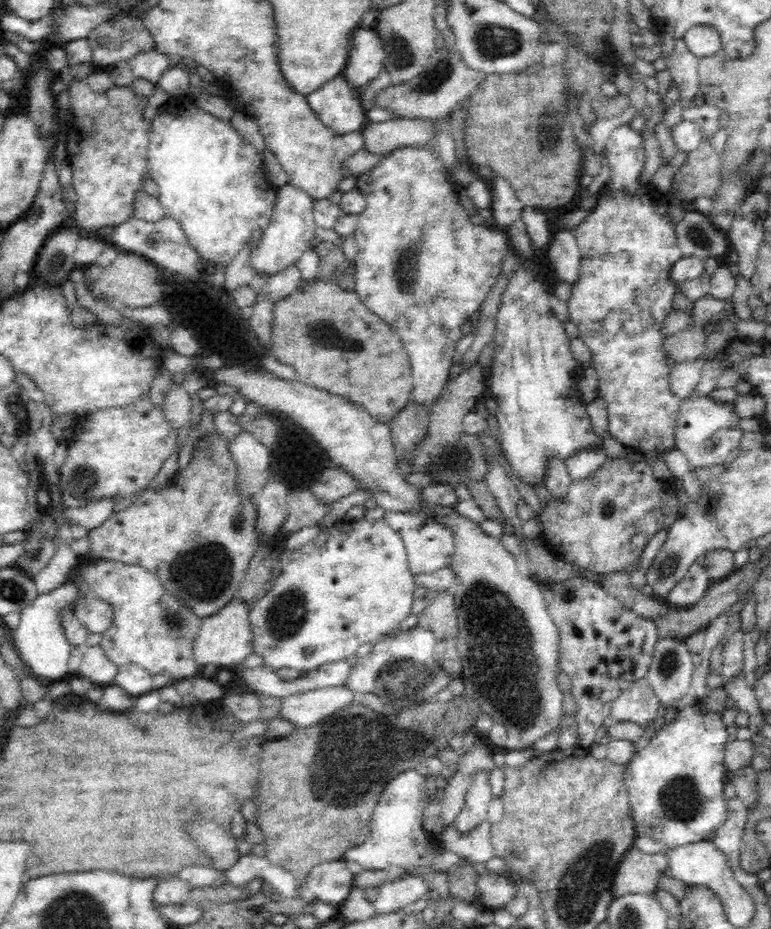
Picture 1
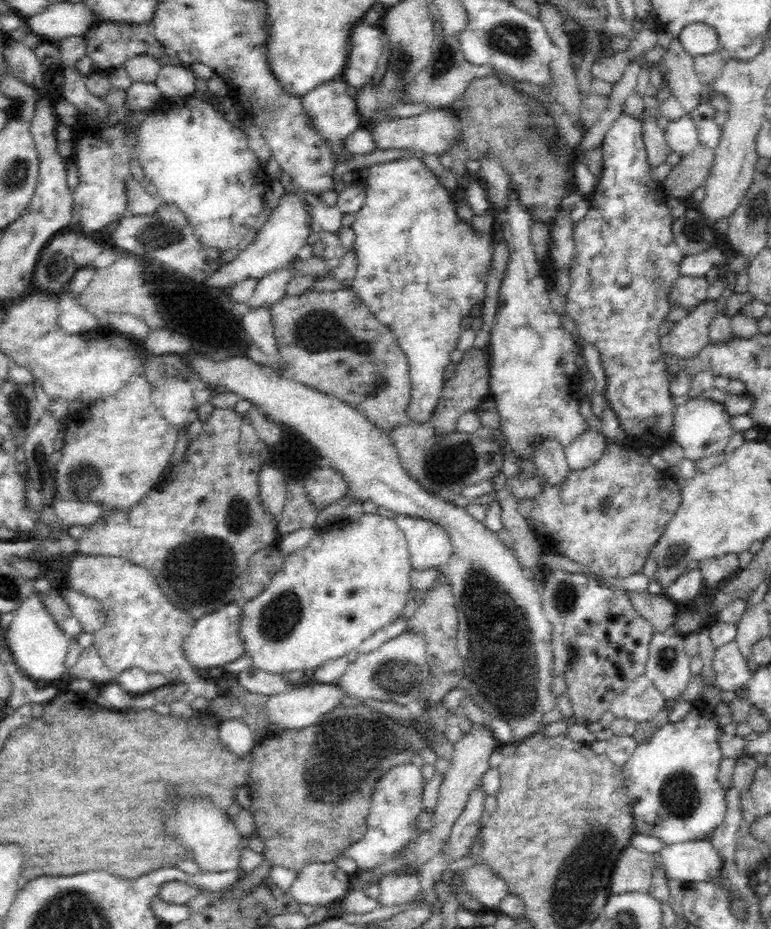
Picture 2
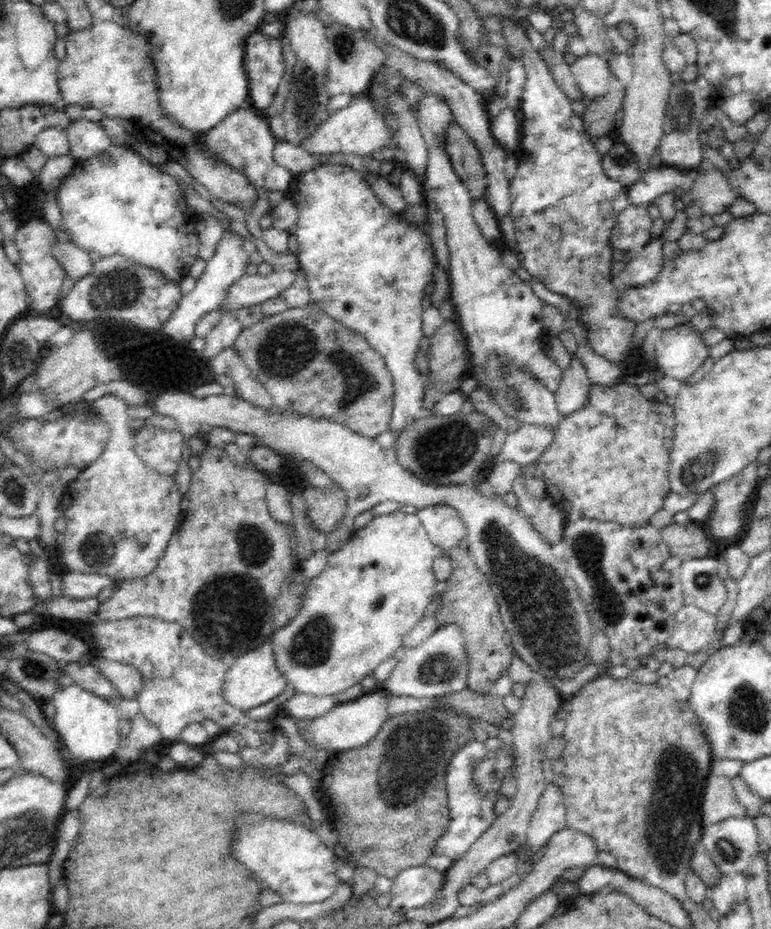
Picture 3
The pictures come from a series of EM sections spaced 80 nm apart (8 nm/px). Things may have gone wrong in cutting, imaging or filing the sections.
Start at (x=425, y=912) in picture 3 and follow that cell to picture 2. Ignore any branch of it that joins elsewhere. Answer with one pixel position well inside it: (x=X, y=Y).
(x=470, y=756)

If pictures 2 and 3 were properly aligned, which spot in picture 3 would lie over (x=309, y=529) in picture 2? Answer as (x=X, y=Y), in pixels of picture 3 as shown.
(x=327, y=546)

